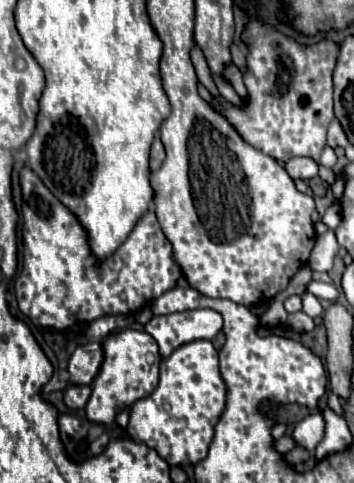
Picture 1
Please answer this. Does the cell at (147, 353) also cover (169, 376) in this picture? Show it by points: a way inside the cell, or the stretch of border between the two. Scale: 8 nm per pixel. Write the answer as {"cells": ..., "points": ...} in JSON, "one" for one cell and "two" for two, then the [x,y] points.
{"cells":"two","points":[[130,408],[135,402],[138,402],[138,399],[148,397],[148,395],[155,391],[159,383],[161,358]]}

